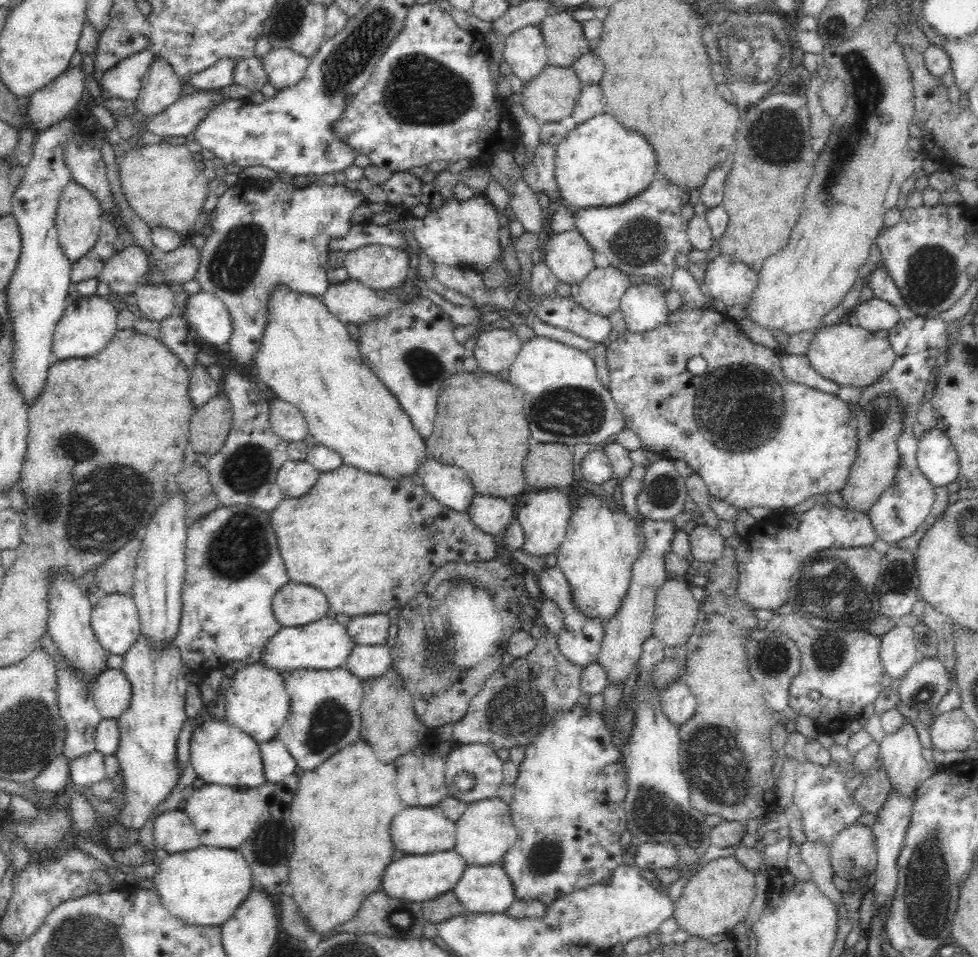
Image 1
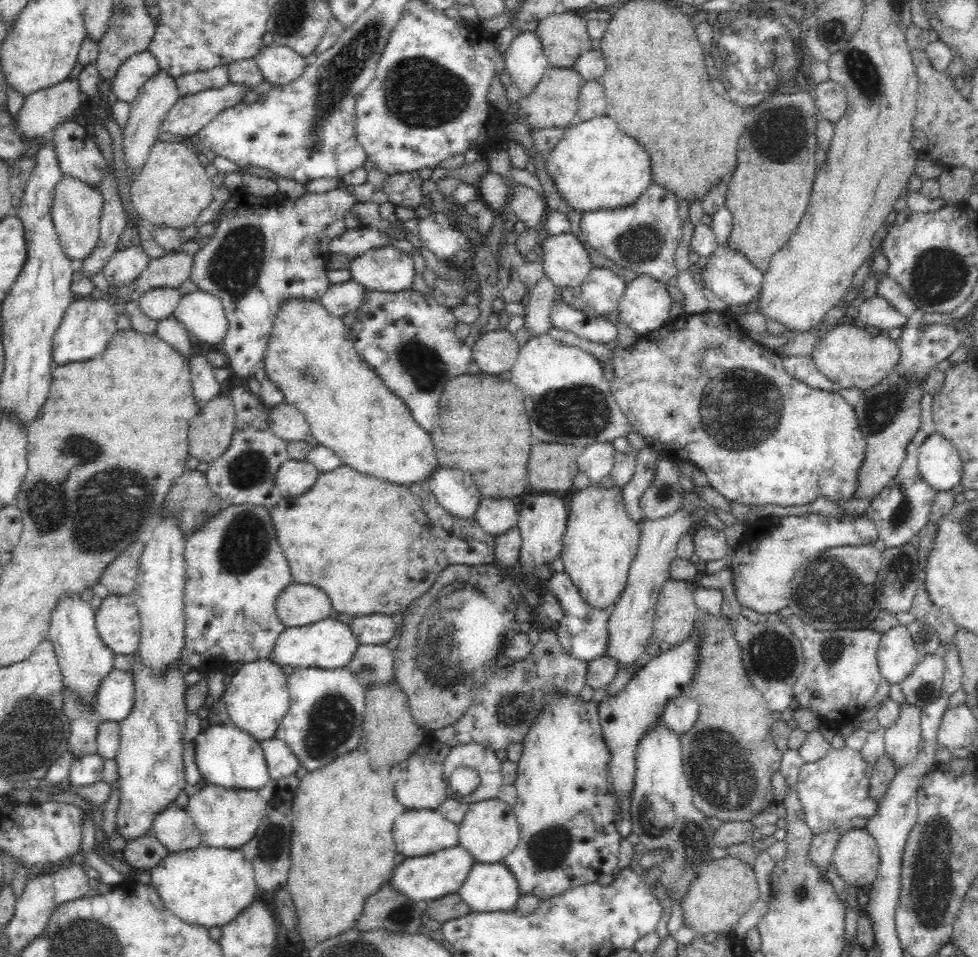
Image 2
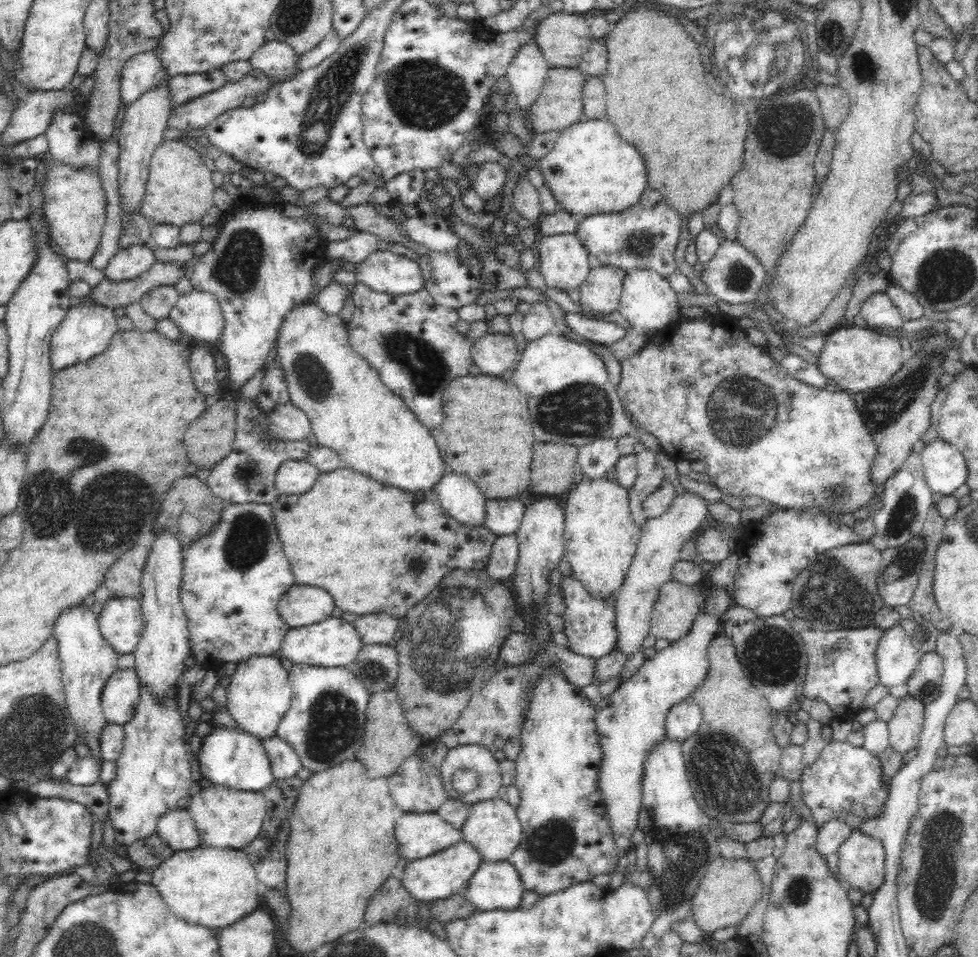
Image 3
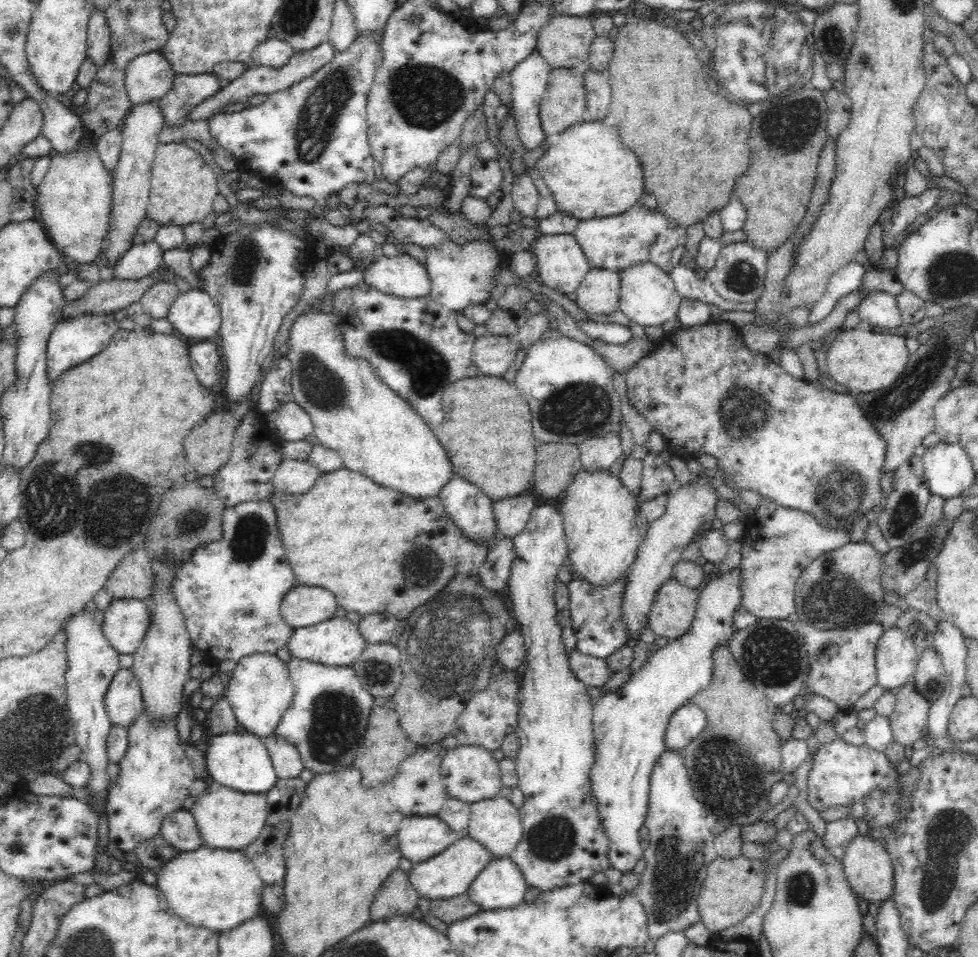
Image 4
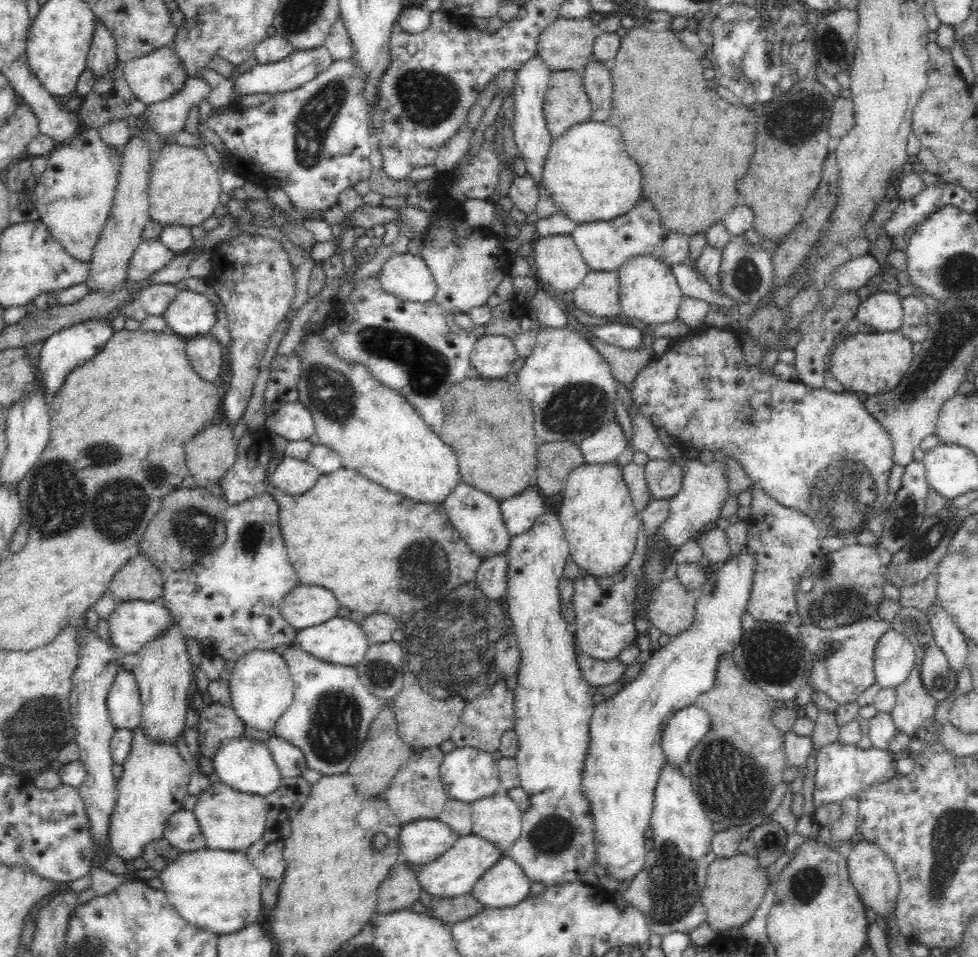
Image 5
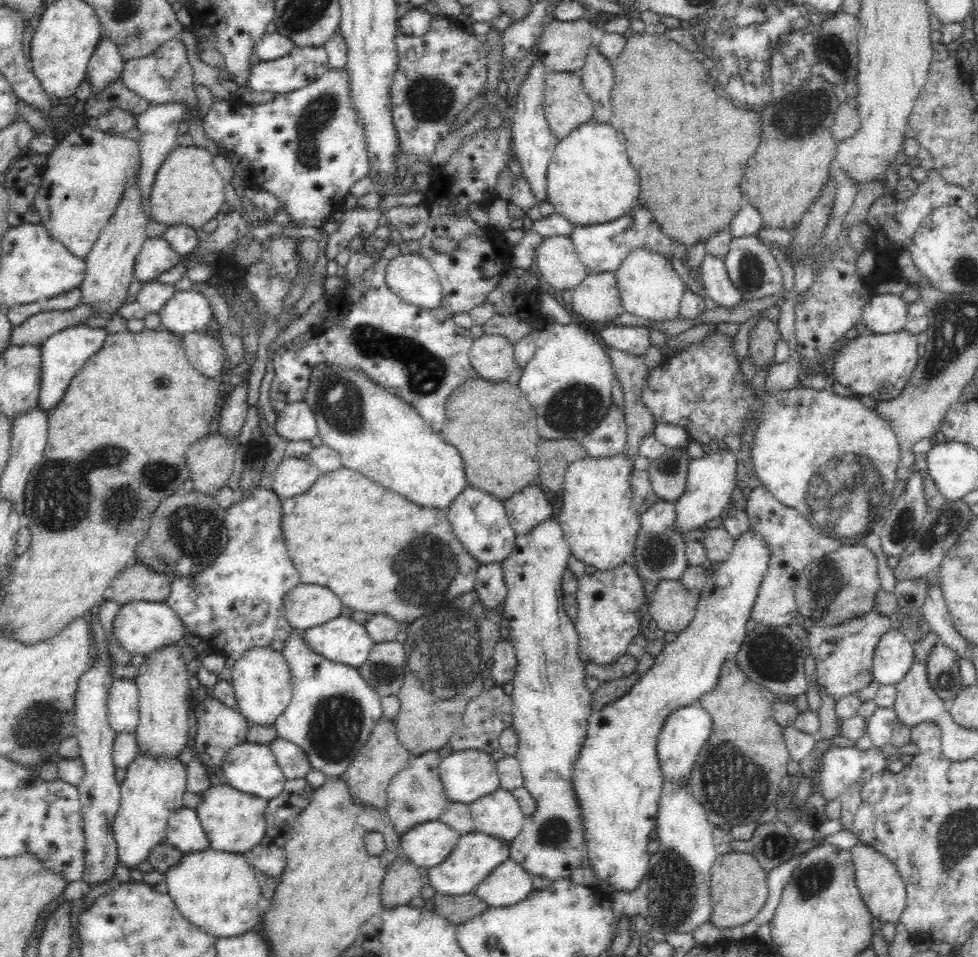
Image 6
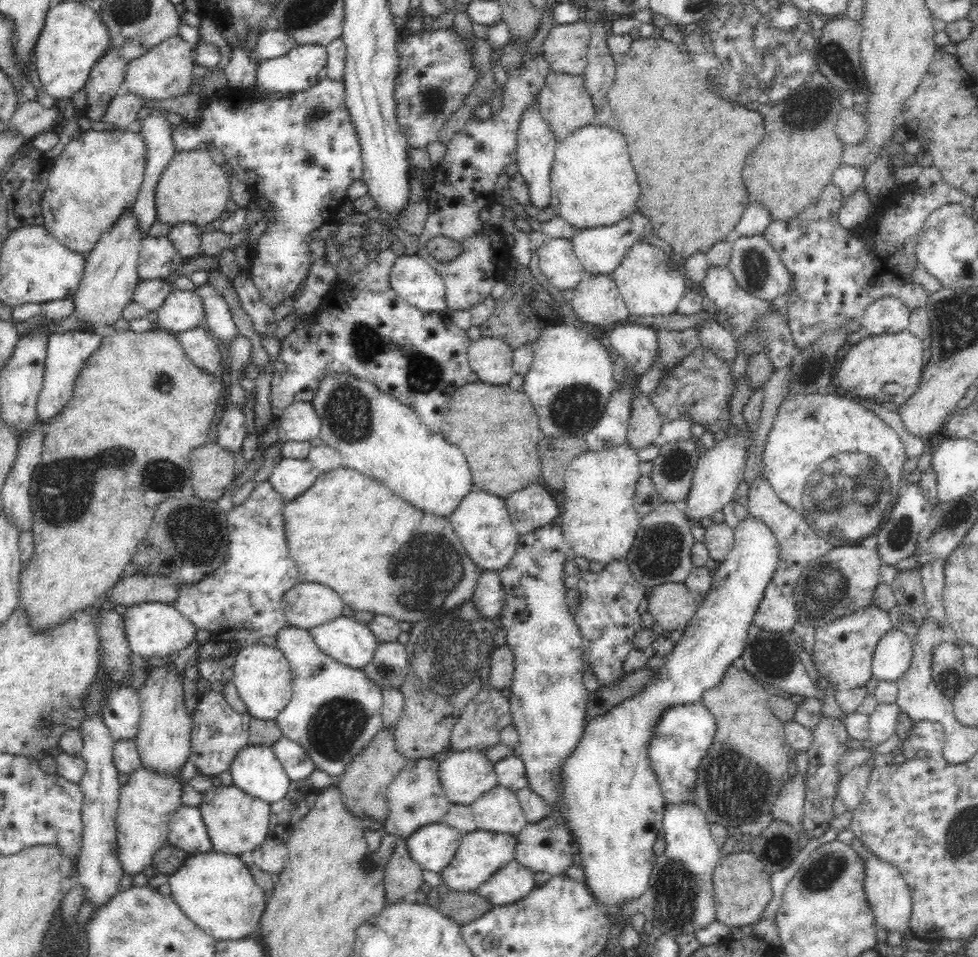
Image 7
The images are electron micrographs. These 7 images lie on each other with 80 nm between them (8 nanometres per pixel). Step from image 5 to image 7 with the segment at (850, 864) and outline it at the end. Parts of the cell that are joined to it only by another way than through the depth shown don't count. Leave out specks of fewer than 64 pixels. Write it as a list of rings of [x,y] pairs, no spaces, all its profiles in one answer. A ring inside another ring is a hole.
[[[854,838],[851,847],[864,863],[864,894],[866,900],[874,913],[875,924],[885,928],[890,932],[906,932],[908,928],[908,918],[912,912],[912,901],[910,900],[910,889],[907,887],[904,877],[897,868],[894,868],[889,862],[878,858],[872,851],[864,846],[858,838]]]

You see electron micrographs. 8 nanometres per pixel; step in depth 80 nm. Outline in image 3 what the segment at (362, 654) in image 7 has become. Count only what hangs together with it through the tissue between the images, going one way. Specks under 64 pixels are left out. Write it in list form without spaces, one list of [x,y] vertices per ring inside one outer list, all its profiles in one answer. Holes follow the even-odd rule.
[[[330,617],[308,626],[289,627],[280,642],[276,656],[280,660],[283,657],[293,664],[309,664],[324,668],[347,667],[356,661],[362,646],[362,639],[354,625],[348,624],[341,618]]]

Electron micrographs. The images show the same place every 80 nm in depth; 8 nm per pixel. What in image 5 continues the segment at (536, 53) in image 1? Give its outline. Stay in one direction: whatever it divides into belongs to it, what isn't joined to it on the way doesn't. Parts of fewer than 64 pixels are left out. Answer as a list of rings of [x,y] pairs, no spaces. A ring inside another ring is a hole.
[[[538,55],[529,58],[516,69],[512,91],[515,112],[512,124],[514,140],[519,150],[519,156],[524,157],[527,174],[534,179],[537,185],[543,183],[542,166],[544,166],[544,160],[550,150],[551,134],[546,127],[543,106],[551,71],[551,68]]]

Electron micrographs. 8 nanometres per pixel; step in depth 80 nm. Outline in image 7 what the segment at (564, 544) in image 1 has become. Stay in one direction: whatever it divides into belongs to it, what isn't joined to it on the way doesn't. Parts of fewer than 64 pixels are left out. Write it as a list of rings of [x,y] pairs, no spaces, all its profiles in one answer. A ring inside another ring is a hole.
[[[626,442],[609,449],[588,450],[565,466],[565,485],[562,488],[565,504],[559,527],[566,541],[571,544],[573,556],[584,557],[588,562],[600,562],[606,566],[612,561],[625,558],[630,552],[640,524],[640,516],[633,505],[634,486],[636,480],[640,478],[640,469],[638,469],[640,462],[642,461],[637,450]]]

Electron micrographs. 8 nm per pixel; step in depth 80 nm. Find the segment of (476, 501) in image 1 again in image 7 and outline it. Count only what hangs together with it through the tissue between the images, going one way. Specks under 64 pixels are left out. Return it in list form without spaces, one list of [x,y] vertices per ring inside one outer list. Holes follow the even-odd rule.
[[[541,481],[512,493],[505,503],[518,534],[528,534],[550,524],[559,514],[550,490]]]

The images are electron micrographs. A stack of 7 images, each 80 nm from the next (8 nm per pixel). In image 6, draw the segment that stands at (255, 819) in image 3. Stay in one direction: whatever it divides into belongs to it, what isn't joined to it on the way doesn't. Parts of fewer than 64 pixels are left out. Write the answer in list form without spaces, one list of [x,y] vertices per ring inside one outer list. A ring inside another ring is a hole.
[[[210,785],[201,794],[200,803],[195,808],[209,847],[230,853],[246,853],[254,848],[265,835],[267,802],[264,798],[242,793],[230,785]]]

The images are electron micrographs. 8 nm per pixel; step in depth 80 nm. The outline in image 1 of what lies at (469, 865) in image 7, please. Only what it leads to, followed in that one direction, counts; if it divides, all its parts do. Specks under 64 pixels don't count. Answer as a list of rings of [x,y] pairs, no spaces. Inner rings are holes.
[[[454,849],[432,854],[404,854],[386,866],[382,880],[380,880],[380,889],[388,898],[421,903],[423,900],[436,898],[446,891],[452,891],[466,866],[464,859],[460,858],[460,854]]]

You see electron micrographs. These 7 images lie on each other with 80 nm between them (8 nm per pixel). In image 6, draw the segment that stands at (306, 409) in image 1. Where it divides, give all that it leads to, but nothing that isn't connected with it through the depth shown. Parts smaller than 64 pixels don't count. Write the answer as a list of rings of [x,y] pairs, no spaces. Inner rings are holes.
[[[327,362],[316,364],[310,370],[310,380],[302,400],[306,401],[314,413],[318,436],[324,445],[340,454],[342,466],[364,474],[366,478],[382,484],[384,488],[390,488],[392,492],[398,492],[414,504],[446,511],[448,504],[467,485],[458,450],[444,442],[411,404],[376,384],[362,369],[342,368]]]

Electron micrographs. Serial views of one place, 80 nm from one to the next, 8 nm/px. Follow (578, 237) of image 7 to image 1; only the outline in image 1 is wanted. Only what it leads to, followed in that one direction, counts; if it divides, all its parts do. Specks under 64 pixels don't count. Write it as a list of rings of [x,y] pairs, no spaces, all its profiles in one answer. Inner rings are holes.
[[[662,178],[622,205],[574,210],[574,229],[580,231],[594,251],[603,254],[610,265],[625,275],[648,276],[652,282],[659,282],[676,270],[677,254],[688,255],[694,248],[682,221],[682,204],[680,188]]]

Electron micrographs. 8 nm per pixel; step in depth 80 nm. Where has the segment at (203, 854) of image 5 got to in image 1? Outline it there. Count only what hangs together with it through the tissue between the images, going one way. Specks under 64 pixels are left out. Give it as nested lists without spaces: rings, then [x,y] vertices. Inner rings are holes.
[[[200,845],[192,850],[162,855],[153,878],[154,888],[170,914],[184,922],[202,926],[221,926],[234,914],[254,885],[252,871],[240,849]]]

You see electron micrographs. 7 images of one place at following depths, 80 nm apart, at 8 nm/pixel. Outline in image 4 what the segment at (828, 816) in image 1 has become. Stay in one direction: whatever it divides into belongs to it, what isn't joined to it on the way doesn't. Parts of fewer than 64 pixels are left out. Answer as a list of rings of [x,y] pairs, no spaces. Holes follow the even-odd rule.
[[[834,740],[822,744],[814,755],[813,765],[808,773],[808,803],[819,814],[836,806],[850,807],[854,802],[862,802],[872,792],[888,794],[894,788],[898,771],[886,759],[884,752],[872,750],[862,744],[853,746],[845,741]]]

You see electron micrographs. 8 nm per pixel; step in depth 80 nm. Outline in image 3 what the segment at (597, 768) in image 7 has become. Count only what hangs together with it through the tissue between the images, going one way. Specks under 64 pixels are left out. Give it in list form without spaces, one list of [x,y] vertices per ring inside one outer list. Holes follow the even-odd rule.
[[[711,587],[711,599],[709,603],[701,608],[701,611],[694,619],[692,628],[686,636],[679,641],[670,643],[667,648],[656,651],[650,659],[646,659],[640,669],[628,680],[625,680],[615,692],[610,696],[598,698],[595,706],[595,718],[598,735],[600,735],[600,746],[603,750],[603,761],[599,768],[599,789],[604,793],[606,802],[607,817],[611,823],[611,829],[616,839],[616,846],[619,854],[624,854],[624,850],[634,848],[630,843],[632,834],[636,832],[636,818],[641,804],[640,780],[644,772],[644,758],[652,746],[660,743],[666,735],[665,718],[674,704],[688,699],[694,690],[704,681],[708,673],[709,661],[707,658],[707,648],[711,638],[716,632],[720,632],[726,627],[722,620],[722,615],[728,610],[728,593],[726,589]]]

